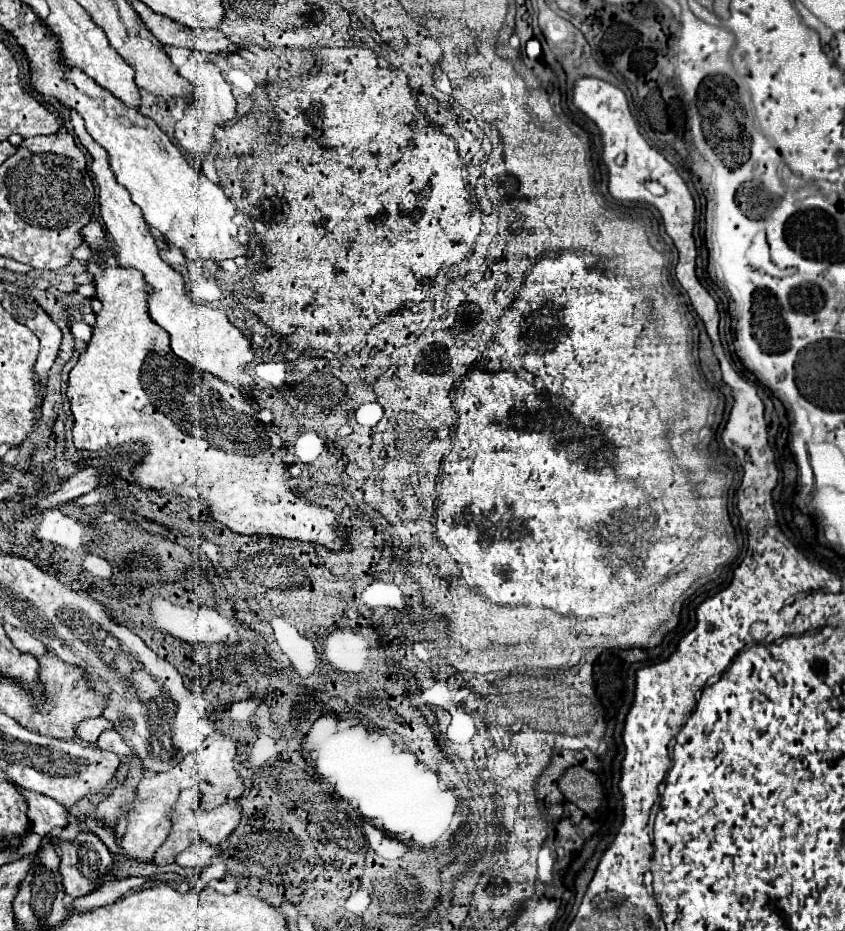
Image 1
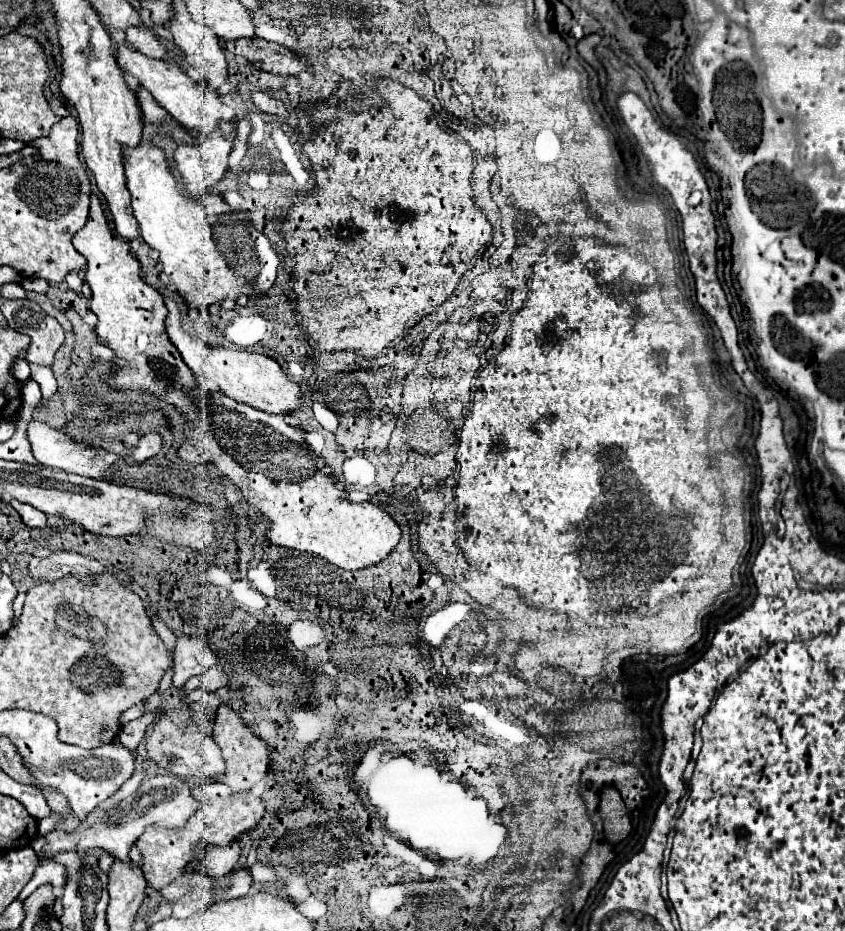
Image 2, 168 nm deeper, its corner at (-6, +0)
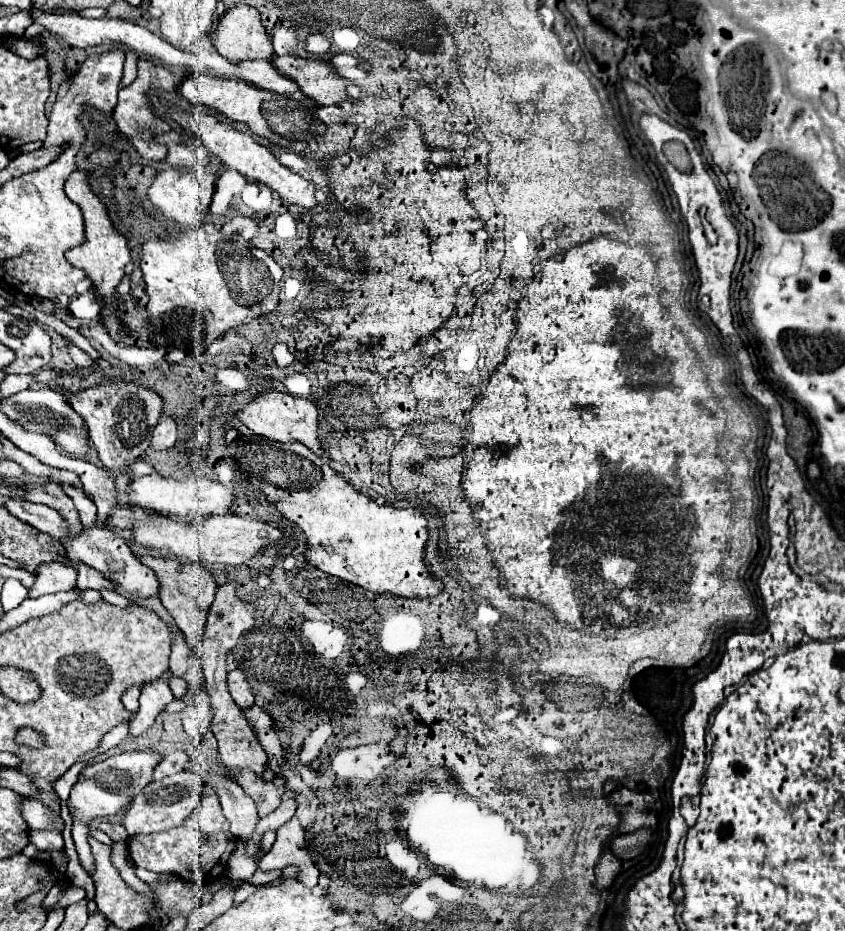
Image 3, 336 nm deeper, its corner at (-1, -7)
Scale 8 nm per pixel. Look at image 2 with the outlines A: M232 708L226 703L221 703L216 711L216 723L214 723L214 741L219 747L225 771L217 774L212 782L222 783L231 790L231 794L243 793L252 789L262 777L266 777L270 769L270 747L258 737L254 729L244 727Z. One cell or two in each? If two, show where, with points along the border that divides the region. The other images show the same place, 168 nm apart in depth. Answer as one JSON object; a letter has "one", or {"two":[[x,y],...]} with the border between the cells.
{"A":"one"}

